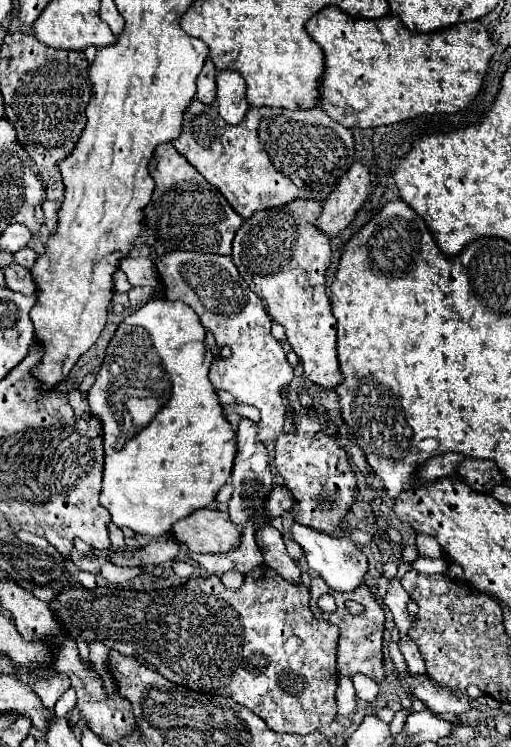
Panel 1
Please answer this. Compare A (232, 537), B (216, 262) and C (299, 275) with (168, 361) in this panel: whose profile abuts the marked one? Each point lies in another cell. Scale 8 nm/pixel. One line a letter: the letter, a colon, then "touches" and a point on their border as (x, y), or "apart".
A: touches (185, 517)
B: touches (189, 307)
C: apart

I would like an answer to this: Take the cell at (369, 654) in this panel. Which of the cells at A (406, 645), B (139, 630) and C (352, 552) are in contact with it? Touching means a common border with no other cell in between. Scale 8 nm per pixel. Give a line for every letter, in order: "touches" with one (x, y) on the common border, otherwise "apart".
A: apart
B: touches (329, 623)
C: touches (346, 591)

